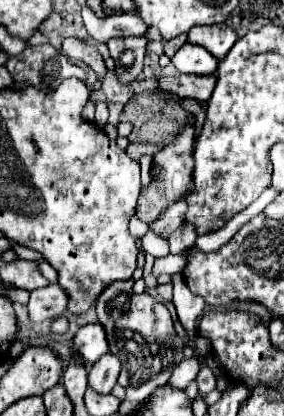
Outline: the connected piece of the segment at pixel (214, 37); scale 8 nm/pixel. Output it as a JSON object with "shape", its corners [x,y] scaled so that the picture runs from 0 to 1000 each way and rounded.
{"shape":[[[796,53],[739,58],[739,63],[683,63],[662,77],[669,106],[697,106],[697,111],[725,115],[768,144],[796,139],[803,120],[831,106],[831,96],[838,96],[831,77]]]}

